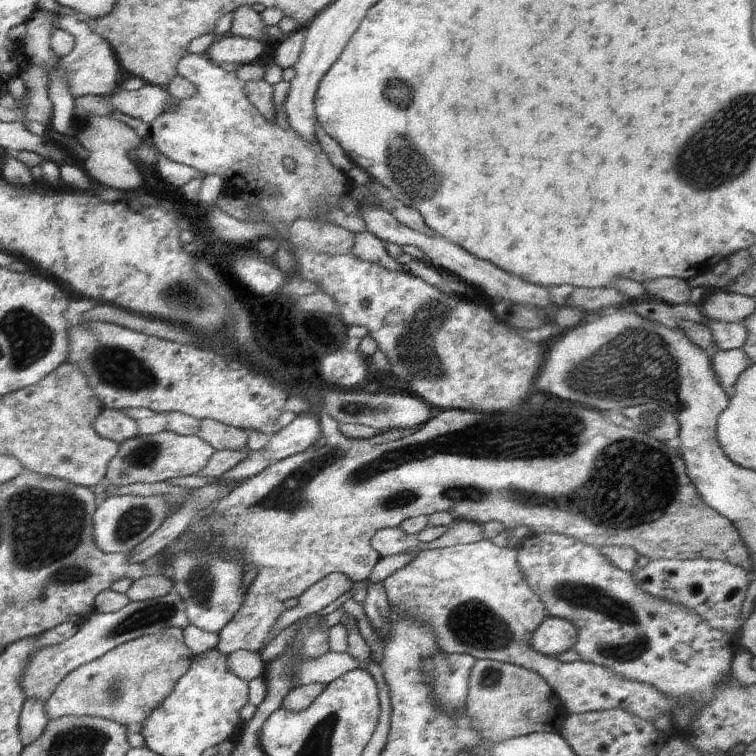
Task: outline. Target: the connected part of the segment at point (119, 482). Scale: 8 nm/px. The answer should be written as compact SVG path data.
M166 429L153 435L136 435L119 444L118 452L108 463L96 498L111 497L117 494L117 488L134 483L159 483L178 476L196 475L208 464L214 451L212 445L198 435L179 435Z

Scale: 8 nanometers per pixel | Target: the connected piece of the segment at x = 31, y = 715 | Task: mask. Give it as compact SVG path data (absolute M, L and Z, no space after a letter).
M34 699L24 701L19 716L19 737L24 746L33 743L43 733L46 723L50 720L43 704Z

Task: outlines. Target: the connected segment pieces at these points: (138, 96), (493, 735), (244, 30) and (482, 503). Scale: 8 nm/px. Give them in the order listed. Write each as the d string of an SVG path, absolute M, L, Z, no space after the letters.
M145 83L138 90L129 91L117 88L114 95L107 98L113 110L140 118L149 124L162 114L171 96L166 88Z
M476 659L469 679L465 709L483 734L483 746L532 733L558 733L570 714L537 672L492 659Z
M240 5L233 10L233 20L229 34L254 40L260 39L268 46L273 46L265 34L267 27L262 21L261 14L257 13L252 6Z
M548 402L540 404L536 412L506 412L506 414L476 414L476 412L458 410L458 409L442 409L442 411L428 422L425 422L421 427L418 427L416 432L408 432L406 430L400 435L400 438L394 441L382 442L382 444L370 444L366 440L347 439L339 429L339 422L323 408L320 412L319 423L323 428L323 435L326 437L327 444L322 447L310 446L308 449L299 453L287 456L279 461L268 464L261 473L255 474L236 486L232 486L210 509L208 518L203 519L203 522L194 530L186 534L182 534L173 546L166 553L173 553L174 551L192 550L196 547L204 547L209 549L212 545L220 545L223 551L226 551L231 557L235 559L242 559L249 567L258 566L258 576L248 587L248 594L245 596L243 605L237 610L237 613L232 617L232 620L222 628L217 634L219 636L219 643L217 649L225 655L243 650L253 653L260 653L265 644L265 639L273 630L275 622L280 618L280 615L286 610L284 601L288 598L298 598L307 588L310 588L315 582L324 578L330 573L345 574L354 582L366 580L369 578L374 565L380 560L377 550L371 545L371 538L380 529L388 527L399 527L401 522L412 517L420 515L430 516L435 512L452 512L456 520L472 521L479 523L481 526L487 522L498 521L505 524L506 528L520 527L524 525L528 527L532 534L540 533L558 533L566 535L575 539L581 540L584 544L594 545L598 548L604 545L622 545L630 547L638 556L648 557L650 560L662 559L678 559L678 560L692 560L695 558L705 559L720 559L727 563L735 564L745 568L747 571L752 570L751 558L745 543L741 539L741 534L737 528L730 522L728 518L718 514L713 508L710 508L703 498L697 493L696 487L686 472L686 465L683 461L683 456L676 443L670 443L652 438L648 433L637 430L626 430L622 425L615 423L608 423L600 416L600 411L590 408L582 408L582 406L572 406L566 412L572 412L568 416L560 416L560 414L544 414L542 406L548 406Z

